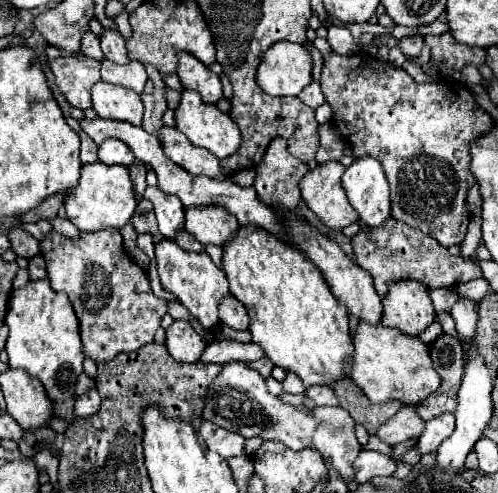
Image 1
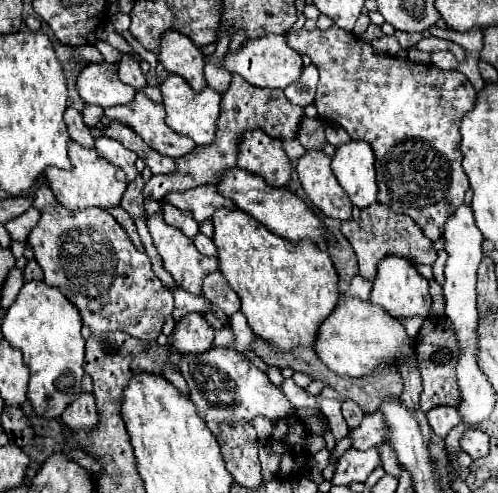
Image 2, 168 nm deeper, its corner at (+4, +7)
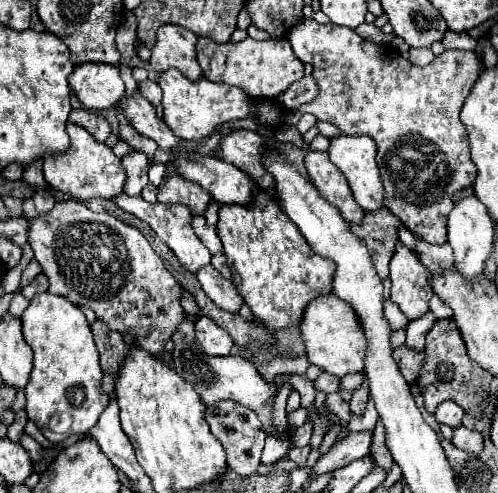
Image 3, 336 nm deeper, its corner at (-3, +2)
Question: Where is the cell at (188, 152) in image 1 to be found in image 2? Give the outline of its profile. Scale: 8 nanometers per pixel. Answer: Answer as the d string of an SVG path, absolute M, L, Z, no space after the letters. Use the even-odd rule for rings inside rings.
M137 93L133 103L121 107L107 107L103 113L109 119L117 119L129 125L151 149L159 151L161 155L179 159L187 153L193 153L193 147L197 147L193 141L189 141L189 137L173 133L173 129L165 125L163 105L153 103L143 93Z

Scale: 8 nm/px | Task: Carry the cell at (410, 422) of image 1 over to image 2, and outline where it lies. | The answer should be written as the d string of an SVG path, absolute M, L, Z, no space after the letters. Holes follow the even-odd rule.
M377 411L373 415L365 415L363 423L353 429L349 433L349 437L353 439L353 447L365 451L365 449L371 449L371 447L377 447L385 441L387 437L387 429L385 429L385 419L383 419L383 413Z

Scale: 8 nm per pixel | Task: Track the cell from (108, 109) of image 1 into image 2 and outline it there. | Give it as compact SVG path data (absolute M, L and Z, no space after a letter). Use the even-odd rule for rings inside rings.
M89 63L77 77L77 91L87 105L115 107L133 101L137 91L117 77L117 67L111 63Z

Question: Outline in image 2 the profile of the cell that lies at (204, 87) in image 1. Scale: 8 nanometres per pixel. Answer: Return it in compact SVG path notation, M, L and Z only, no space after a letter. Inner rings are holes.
M167 31L163 33L161 39L161 51L157 59L163 63L163 67L169 73L181 75L195 91L201 91L207 87L205 75L203 75L203 55L201 51L193 45L189 37L177 31Z

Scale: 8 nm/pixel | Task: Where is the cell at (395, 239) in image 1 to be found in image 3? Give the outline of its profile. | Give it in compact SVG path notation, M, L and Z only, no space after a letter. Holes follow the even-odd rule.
M386 208L366 212L360 224L352 224L352 230L366 240L372 260L376 264L376 272L382 280L386 280L388 276L388 262L392 258L394 244L398 242L398 226L400 220Z

